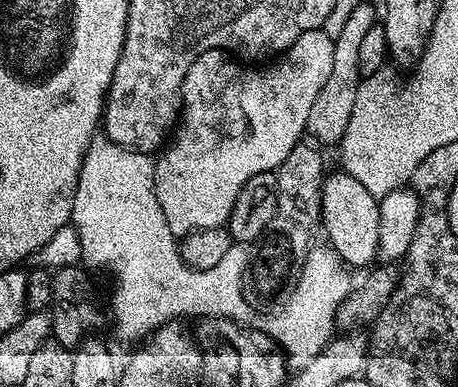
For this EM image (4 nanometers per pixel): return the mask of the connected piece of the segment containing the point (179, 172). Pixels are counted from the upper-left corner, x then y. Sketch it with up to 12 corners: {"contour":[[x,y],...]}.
{"contour":[[324,28],[187,68],[153,167],[175,236],[224,227],[306,133]]}

